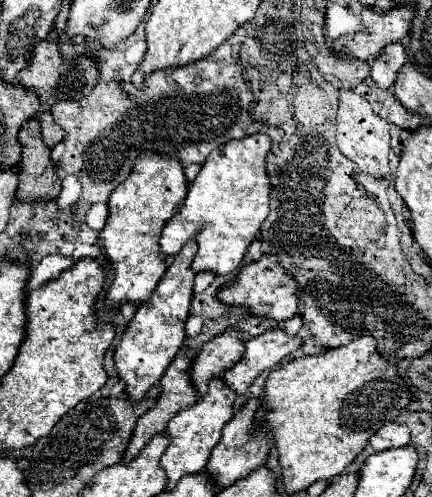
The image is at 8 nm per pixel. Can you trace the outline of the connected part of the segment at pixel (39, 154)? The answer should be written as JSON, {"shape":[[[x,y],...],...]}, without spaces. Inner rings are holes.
{"shape":[[[38,118],[26,120],[18,140],[22,144],[18,200],[48,200],[60,194],[60,178],[52,164],[52,150],[42,142]]]}

